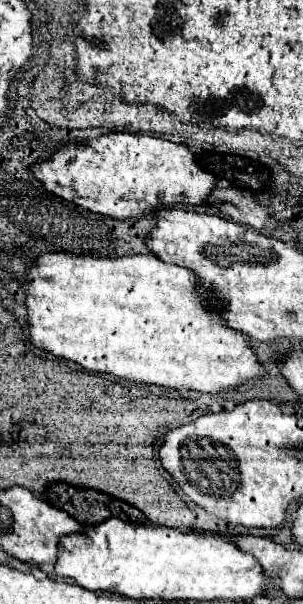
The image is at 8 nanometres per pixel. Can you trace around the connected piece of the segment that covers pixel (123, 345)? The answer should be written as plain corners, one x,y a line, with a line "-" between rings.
44,252
26,274
26,282
24,306
30,344
58,358
72,360
82,368
108,372
140,384
208,394
230,390
240,382
264,374
262,364
248,346
248,336
226,328
220,312
210,310
204,296
196,292
198,278
194,272
174,264
164,264
152,254
94,258
68,252

